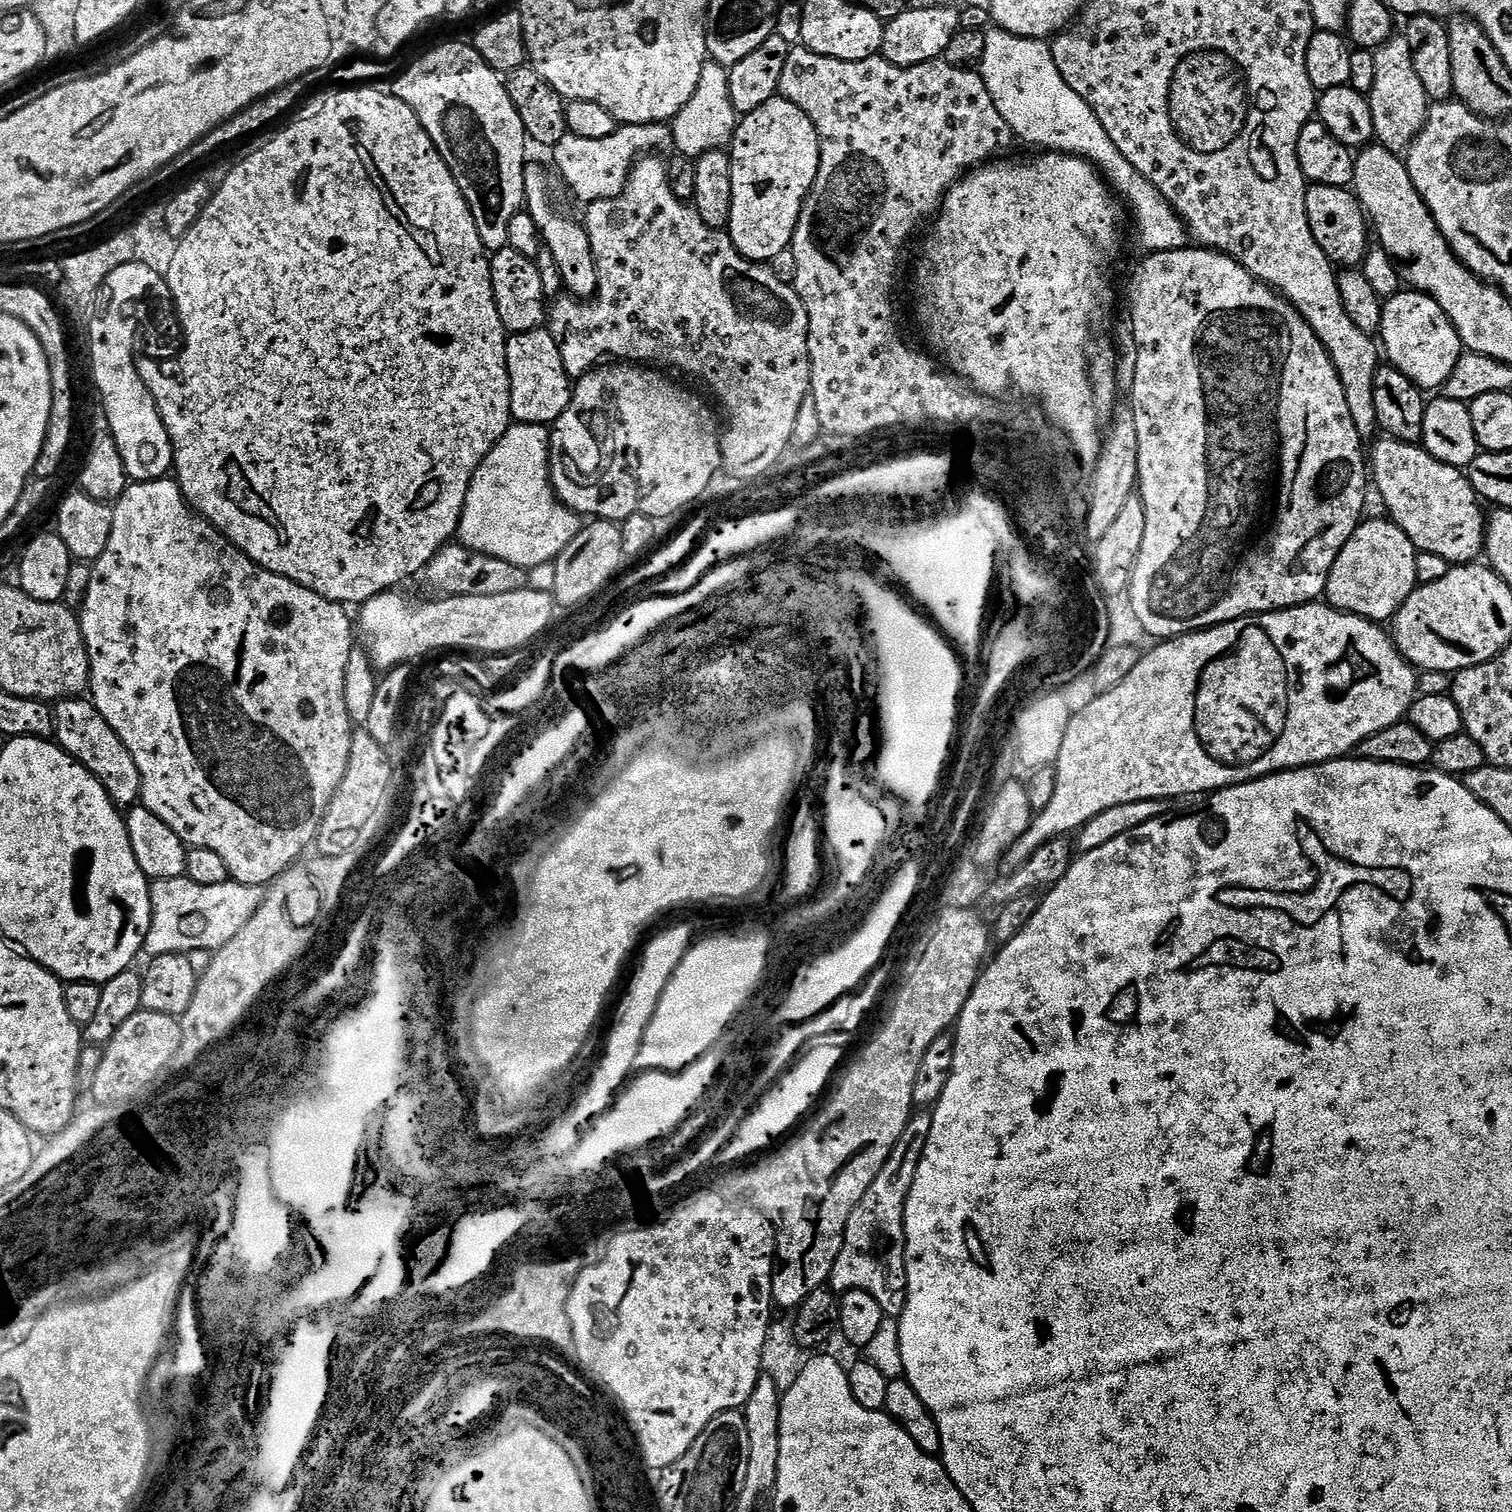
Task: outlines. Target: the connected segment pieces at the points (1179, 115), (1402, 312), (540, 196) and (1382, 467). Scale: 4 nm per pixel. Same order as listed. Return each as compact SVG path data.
M1202 54L1190 58L1180 68L1172 92L1172 112L1178 124L1178 130L1174 134L1175 139L1181 145L1190 142L1190 146L1204 150L1203 154L1206 156L1218 156L1220 148L1226 146L1242 128L1244 118L1248 132L1254 108L1264 106L1264 100L1256 100L1264 96L1248 94L1248 90L1264 90L1264 88L1252 88L1250 78L1252 78L1250 72L1232 70L1230 62L1216 54Z
M1399 290L1387 297L1383 301L1378 336L1387 363L1406 374L1406 378L1410 378L1410 382L1422 390L1443 389L1462 355L1460 335L1458 330L1454 330L1446 310L1442 310L1442 306L1438 306L1438 302L1434 302L1434 298L1424 292Z
M525 163L524 166L524 202L546 252L549 252L563 284L571 291L575 299L590 300L595 297L598 274L596 260L589 244L588 232L579 223L560 213L556 200L552 197L552 180L540 164Z
M1380 438L1380 441L1370 448L1370 476L1374 488L1380 491L1384 504L1388 507L1387 515L1410 538L1417 552L1439 554L1446 558L1449 565L1470 564L1476 556L1485 551L1484 537L1486 535L1486 512L1483 512L1481 501L1472 489L1472 483L1461 469L1438 462L1420 444L1407 444L1401 440Z

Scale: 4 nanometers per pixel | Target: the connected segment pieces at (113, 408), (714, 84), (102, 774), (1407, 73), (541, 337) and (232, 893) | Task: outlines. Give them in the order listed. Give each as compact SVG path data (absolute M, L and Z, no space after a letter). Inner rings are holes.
M110 314L110 319L95 321L96 333L92 336L92 380L96 383L96 388L100 391L100 400L104 403L104 416L108 419L108 425L106 425L107 431L114 438L114 442L118 446L118 454L122 454L122 462L126 466L126 474L129 481L139 482L141 480L163 480L173 471L174 468L174 453L172 451L172 443L168 437L168 431L166 426L162 422L162 418L158 414L158 406L154 402L154 398L150 394L150 390L146 386L146 382L140 377L140 368L138 367L138 361L131 355L132 352L132 324L126 323L126 318L122 314Z
M709 62L702 66L702 78L698 78L698 90L682 106L682 110L671 121L672 142L675 151L684 156L698 158L707 152L724 150L731 145L738 123L738 113L730 102L730 82L728 69L723 64Z
M69 698L55 705L56 735L55 743L59 744L68 755L79 760L80 765L91 774L108 792L108 796L117 808L127 810L141 803L140 791L142 778L138 774L138 766L134 766L134 758L130 758L130 750L114 734L110 722L102 718L102 714L88 698Z
M1404 34L1393 35L1392 39L1375 49L1373 88L1366 96L1373 114L1373 130L1379 147L1389 148L1397 154L1407 153L1408 147L1428 121L1430 101L1423 89L1421 79L1414 70L1410 46Z
M539 327L532 332L509 335L508 373L513 421L552 426L570 406L574 384L564 368L560 347L551 331Z
M187 876L169 880L153 880L150 884L152 890L152 921L148 937L144 940L143 951L149 957L162 954L185 954L194 950L210 950L215 953L225 948L234 937L254 918L266 899L265 889L254 884L237 884L229 878L222 886L198 886L198 882L190 882Z

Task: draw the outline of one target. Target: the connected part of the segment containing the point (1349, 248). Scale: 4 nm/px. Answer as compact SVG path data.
M1309 184L1306 218L1310 218L1310 234L1314 234L1314 242L1322 246L1326 258L1330 258L1333 265L1352 270L1363 263L1370 249L1370 224L1355 191L1325 184Z

